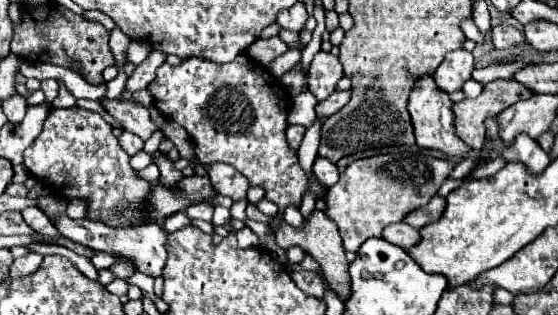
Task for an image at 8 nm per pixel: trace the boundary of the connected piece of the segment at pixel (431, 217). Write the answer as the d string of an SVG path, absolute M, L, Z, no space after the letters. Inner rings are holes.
M436 194L426 206L418 208L416 212L410 212L410 214L406 216L406 224L410 224L412 228L418 228L418 230L420 230L420 228L436 222L436 220L442 216L444 208L446 208L446 198L442 198L442 196Z

